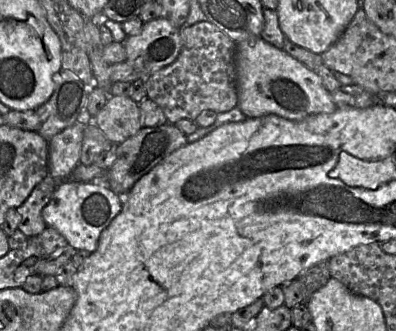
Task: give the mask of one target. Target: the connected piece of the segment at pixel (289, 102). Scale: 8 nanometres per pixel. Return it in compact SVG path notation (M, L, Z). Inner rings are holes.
M260 36L251 37L236 45L237 107L246 118L276 115L291 121L302 121L320 114L331 114L337 109L331 93L326 90L320 76L302 63L280 50Z

